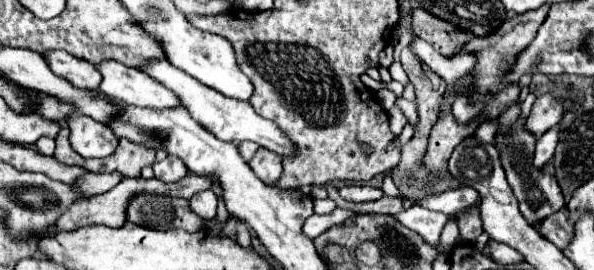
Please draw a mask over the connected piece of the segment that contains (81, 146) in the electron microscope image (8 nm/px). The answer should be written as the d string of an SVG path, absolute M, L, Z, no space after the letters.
M74 113L68 119L68 127L72 149L82 157L108 157L118 145L118 137L112 135L110 127L104 127L104 123L96 123L84 115Z

